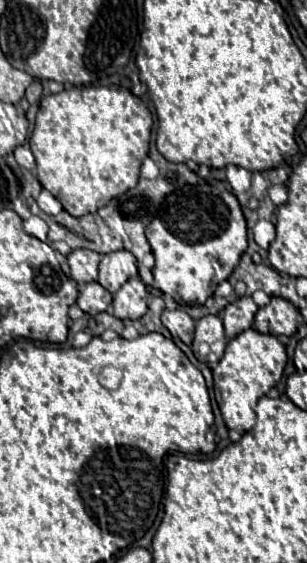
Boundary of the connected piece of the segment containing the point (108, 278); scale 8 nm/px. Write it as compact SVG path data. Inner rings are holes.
M121 249L121 251L105 253L101 257L97 283L103 285L109 293L117 293L121 289L121 285L129 277L135 277L135 275L137 275L137 261L135 261L135 257L129 251Z

